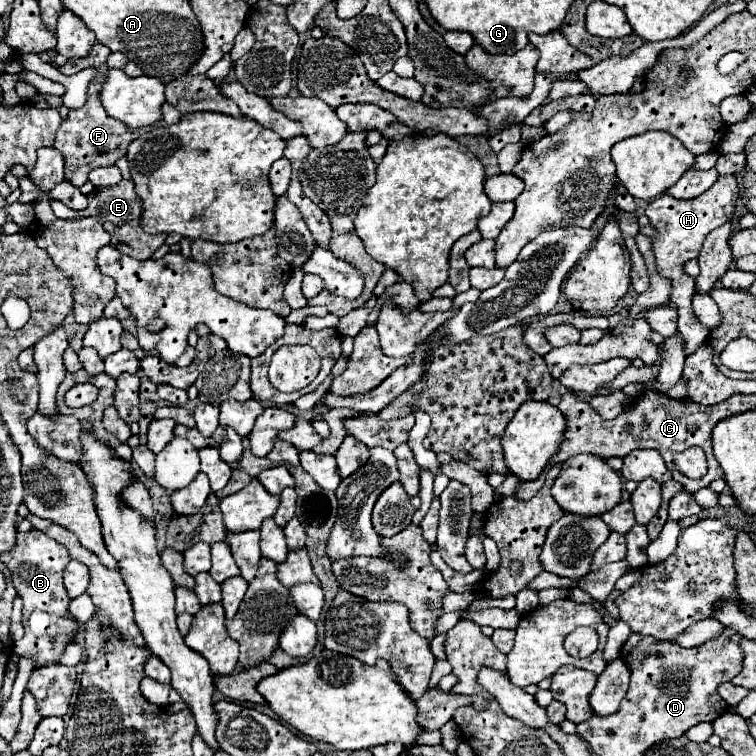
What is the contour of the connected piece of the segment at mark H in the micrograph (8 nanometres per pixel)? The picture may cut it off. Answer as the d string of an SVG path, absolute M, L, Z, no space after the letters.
M729 174L729 176L719 176L717 182L697 198L677 200L677 198L663 194L663 196L655 198L645 210L647 218L651 220L651 226L657 230L657 236L651 236L657 272L663 278L671 280L671 296L669 298L671 298L671 304L679 312L679 332L685 338L687 354L691 354L691 350L695 350L701 342L705 342L705 338L709 336L709 330L703 330L699 326L699 320L695 320L695 314L691 314L693 312L691 298L695 292L695 282L693 282L693 278L689 278L685 274L683 264L687 260L699 256L701 244L711 230L715 230L717 226L723 226L725 222L729 222L733 218L737 198L739 198L739 184L737 184L735 176Z

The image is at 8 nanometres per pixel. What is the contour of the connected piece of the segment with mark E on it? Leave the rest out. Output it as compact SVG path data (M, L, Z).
M121 180L119 184L107 186L107 188L95 188L87 198L89 198L89 206L83 212L75 212L67 206L61 206L61 202L51 202L51 208L53 208L55 216L61 220L75 220L75 218L81 217L99 218L103 228L111 234L111 244L119 252L123 252L131 258L137 258L137 260L151 258L151 254L159 246L165 244L165 238L167 238L165 234L149 236L143 232L143 228L141 228L141 204L139 204L139 196L135 194L135 186L131 180Z

